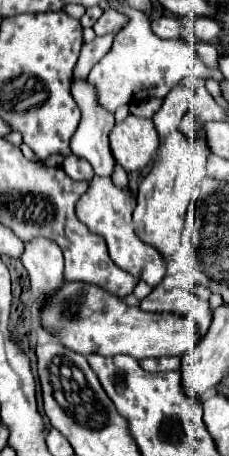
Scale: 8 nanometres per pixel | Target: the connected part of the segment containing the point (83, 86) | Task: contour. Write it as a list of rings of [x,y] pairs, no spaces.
[[[75,79],[73,85],[71,85],[71,95],[73,95],[73,99],[77,101],[77,105],[81,109],[79,129],[75,131],[75,135],[71,139],[73,155],[79,155],[79,157],[87,159],[93,165],[95,175],[111,175],[115,159],[113,159],[111,149],[109,149],[109,133],[115,125],[115,117],[113,117],[111,111],[105,111],[101,107],[101,103],[97,103],[97,91],[87,79]]]

